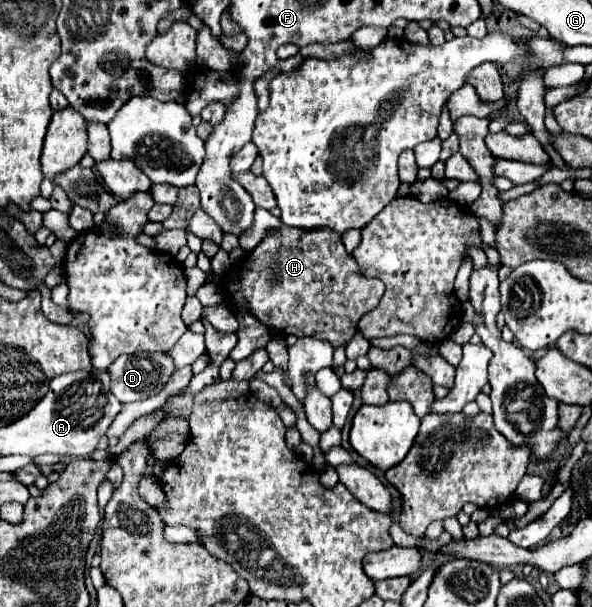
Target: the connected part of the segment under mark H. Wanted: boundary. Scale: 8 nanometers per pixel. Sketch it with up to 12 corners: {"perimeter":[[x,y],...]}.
{"perimeter":[[335,230],[267,232],[221,278],[281,334],[345,344],[383,296]]}

